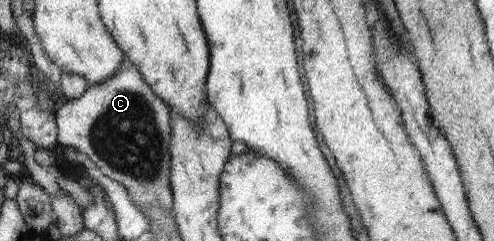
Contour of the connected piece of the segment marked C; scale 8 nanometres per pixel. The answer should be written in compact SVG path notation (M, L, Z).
M123 54L117 74L95 86L87 86L79 99L66 101L53 114L57 123L57 143L85 153L106 177L127 189L140 211L150 206L171 209L171 109L154 95L126 54Z

